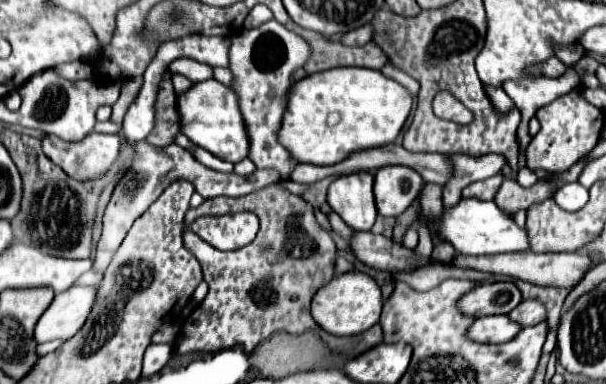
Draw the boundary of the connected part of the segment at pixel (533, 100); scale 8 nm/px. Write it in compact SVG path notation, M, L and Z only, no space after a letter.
M570 67L562 77L550 79L520 79L520 81L508 81L502 85L502 89L508 93L508 97L514 101L518 111L522 113L522 123L518 127L518 141L520 141L520 157L518 165L520 169L526 167L526 147L532 139L528 133L528 121L536 115L536 111L548 103L552 103L556 97L570 93L580 85L578 73Z

